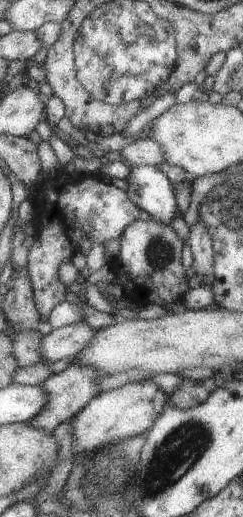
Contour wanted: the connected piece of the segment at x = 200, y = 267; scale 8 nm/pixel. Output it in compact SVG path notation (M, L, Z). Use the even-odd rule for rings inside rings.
M200 218L190 227L188 233L187 245L192 254L191 266L195 270L195 276L201 278L202 285L211 287L214 281L212 273L212 239L208 235L208 229Z

